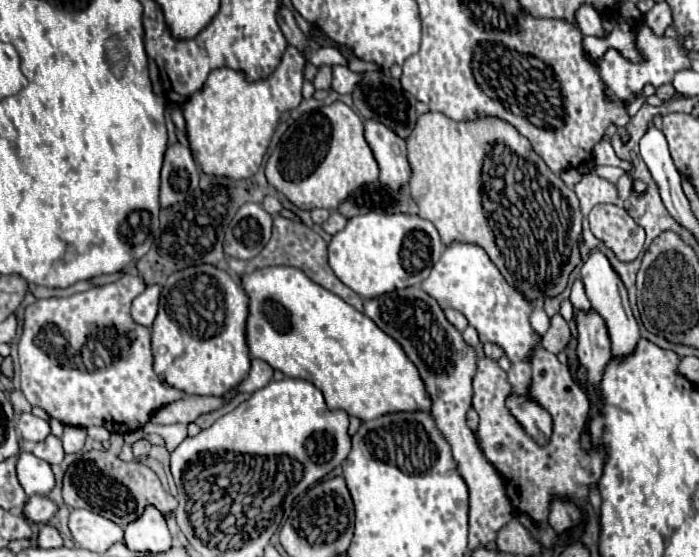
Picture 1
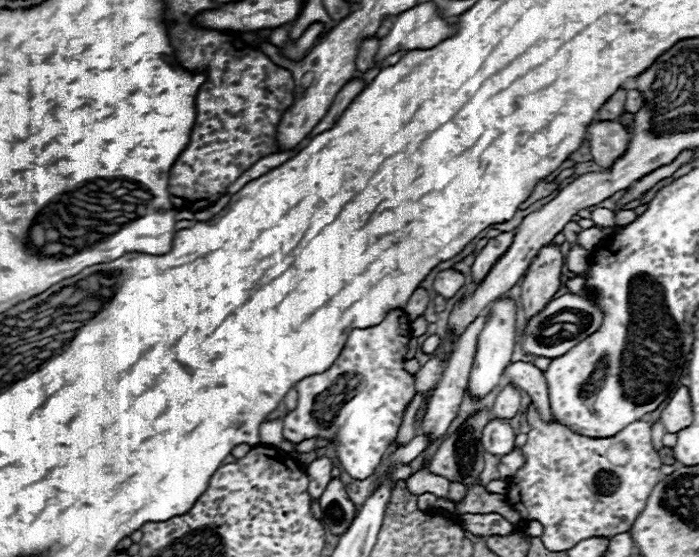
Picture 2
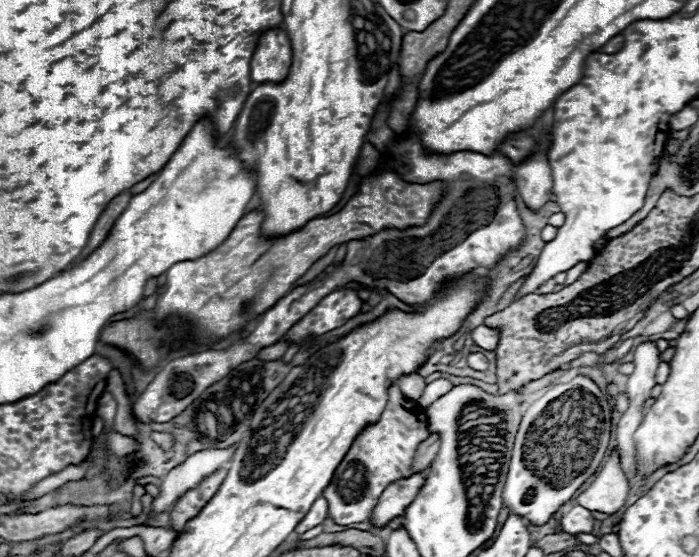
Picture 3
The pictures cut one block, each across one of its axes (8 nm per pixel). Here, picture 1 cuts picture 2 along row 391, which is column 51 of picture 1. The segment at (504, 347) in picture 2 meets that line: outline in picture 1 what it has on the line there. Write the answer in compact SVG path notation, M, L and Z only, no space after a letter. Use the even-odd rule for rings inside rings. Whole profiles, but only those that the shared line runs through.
M28 452L20 454L16 472L18 472L18 480L28 496L34 496L34 494L48 496L50 490L56 486L54 472L52 472L50 464L28 454Z

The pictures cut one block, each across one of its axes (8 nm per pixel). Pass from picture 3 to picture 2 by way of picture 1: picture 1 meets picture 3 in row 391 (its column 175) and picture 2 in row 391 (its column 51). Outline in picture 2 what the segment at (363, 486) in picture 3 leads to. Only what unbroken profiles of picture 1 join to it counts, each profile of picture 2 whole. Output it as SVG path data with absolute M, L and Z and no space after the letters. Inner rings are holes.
M396 308L396 310L390 310L388 316L380 324L376 324L372 328L352 330L348 334L348 340L340 352L340 356L334 360L334 364L326 372L300 380L296 384L298 406L284 418L284 428L282 428L284 440L298 444L312 436L330 438L338 446L340 464L352 478L362 480L362 478L370 476L374 472L374 468L378 466L382 454L386 452L388 444L396 440L400 424L402 424L404 408L416 394L414 376L404 370L404 354L408 350L408 340L412 338L410 322L406 318L408 318L406 312Z

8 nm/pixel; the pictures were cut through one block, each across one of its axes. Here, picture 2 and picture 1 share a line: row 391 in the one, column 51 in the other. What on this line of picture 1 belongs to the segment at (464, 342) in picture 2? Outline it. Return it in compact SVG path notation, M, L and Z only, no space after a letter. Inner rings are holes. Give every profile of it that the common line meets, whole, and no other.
M48 436L44 442L36 444L32 450L34 456L46 460L48 464L60 464L64 460L64 450L62 450L62 442L56 436Z

